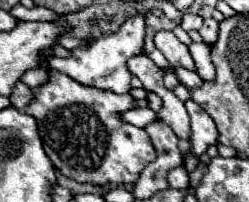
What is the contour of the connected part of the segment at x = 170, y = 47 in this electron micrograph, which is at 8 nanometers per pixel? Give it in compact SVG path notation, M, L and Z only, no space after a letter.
M158 32L154 36L154 44L166 56L166 60L172 68L182 66L186 70L194 70L194 60L188 52L188 46L184 46L172 32Z

